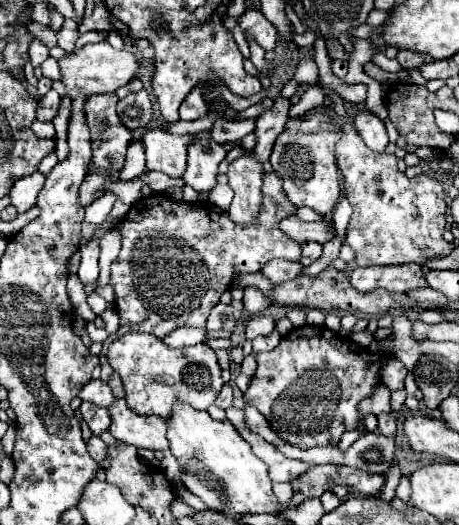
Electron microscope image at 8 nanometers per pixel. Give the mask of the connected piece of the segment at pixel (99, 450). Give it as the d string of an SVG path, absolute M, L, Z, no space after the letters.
M91 437L91 441L87 443L87 449L89 449L89 455L99 463L105 459L105 451L107 451L107 445L99 439L99 437Z

